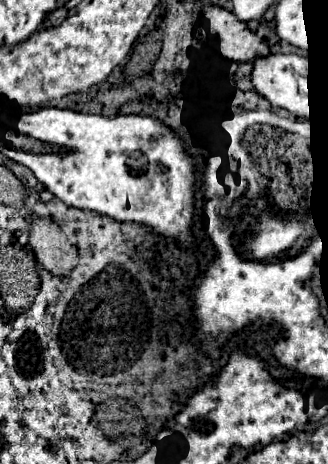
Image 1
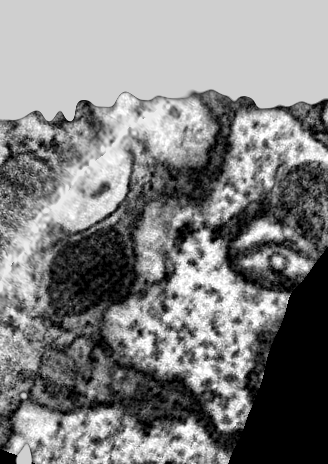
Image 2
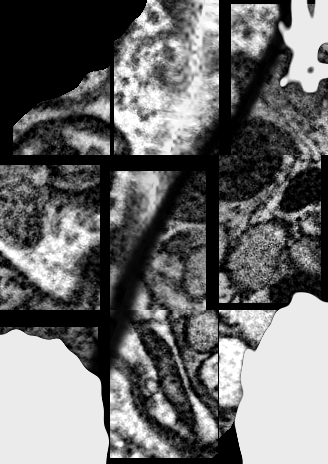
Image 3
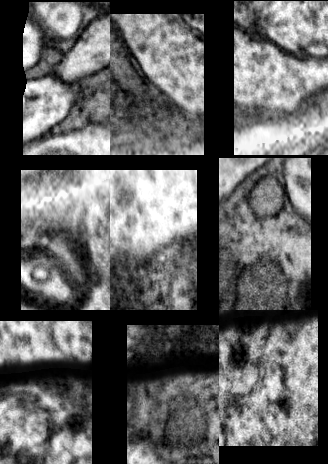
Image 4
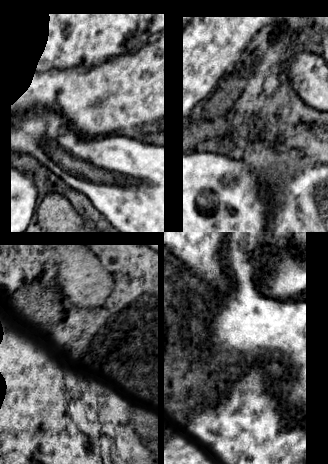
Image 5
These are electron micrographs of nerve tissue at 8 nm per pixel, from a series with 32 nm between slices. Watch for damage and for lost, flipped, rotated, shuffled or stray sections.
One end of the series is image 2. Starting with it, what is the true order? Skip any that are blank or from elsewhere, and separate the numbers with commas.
2, 4, 3, 1, 5

